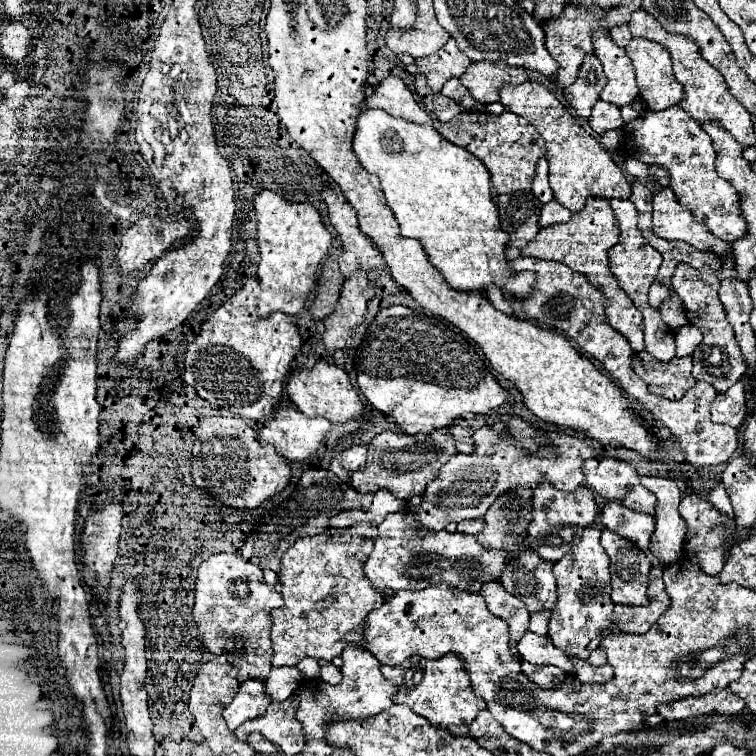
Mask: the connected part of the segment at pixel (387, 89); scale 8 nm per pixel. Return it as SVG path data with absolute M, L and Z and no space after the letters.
M387 76L385 80L381 80L373 88L371 96L365 98L365 106L367 108L381 108L381 110L389 112L391 116L401 116L401 118L405 118L409 122L415 122L415 124L429 124L429 122L433 122L429 112L425 112L413 100L411 90L397 76Z

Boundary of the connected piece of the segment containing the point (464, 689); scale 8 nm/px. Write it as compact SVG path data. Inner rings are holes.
M455 652L437 660L407 658L397 666L381 666L381 674L399 688L399 694L395 694L397 704L409 706L415 714L427 718L435 728L443 728L455 736L465 736L475 716L487 708L487 704L475 696L465 664Z

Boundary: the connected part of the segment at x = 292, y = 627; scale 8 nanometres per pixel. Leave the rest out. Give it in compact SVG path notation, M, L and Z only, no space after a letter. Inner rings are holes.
M365 522L347 530L327 528L317 536L299 538L285 552L279 574L285 604L273 610L271 628L271 644L275 650L271 660L273 666L297 666L305 656L315 660L333 660L335 656L341 656L349 642L365 646L363 622L371 610L381 606L383 600L363 572L363 564L371 554L371 540L375 540L375 536L377 526ZM327 598L333 598L333 604L319 610L317 602Z

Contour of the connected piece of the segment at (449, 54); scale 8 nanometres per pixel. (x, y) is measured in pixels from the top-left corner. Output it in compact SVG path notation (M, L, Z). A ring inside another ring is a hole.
M449 38L449 42L441 50L437 50L431 56L419 58L415 64L425 74L429 88L433 92L441 92L443 84L449 78L459 78L469 68L471 60L457 48L455 40Z

